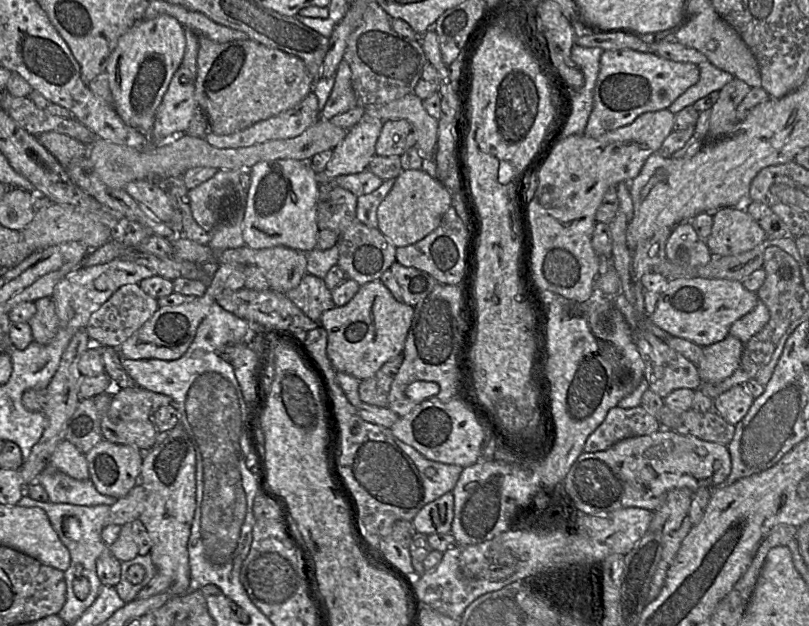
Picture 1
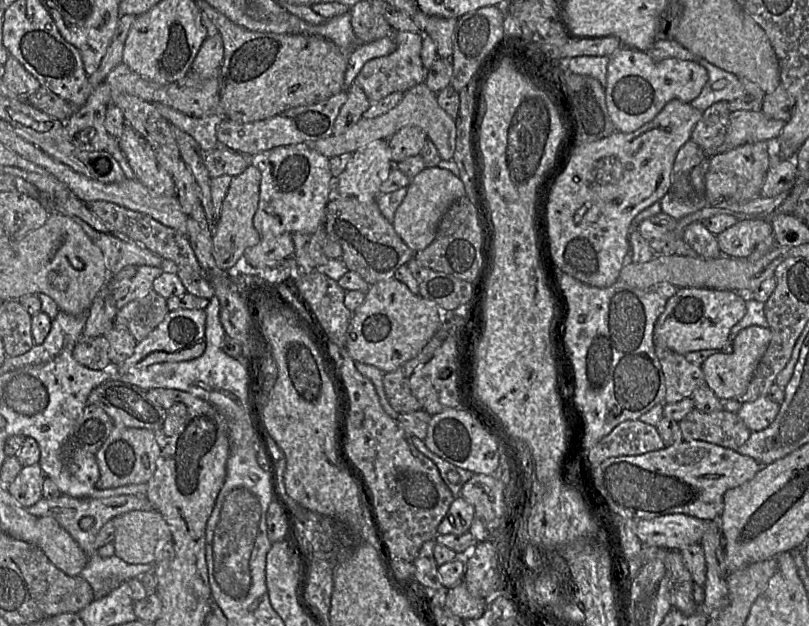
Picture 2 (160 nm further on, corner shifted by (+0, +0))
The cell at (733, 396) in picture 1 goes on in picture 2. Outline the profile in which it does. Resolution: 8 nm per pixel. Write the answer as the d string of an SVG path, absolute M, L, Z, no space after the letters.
M764 396L752 402L743 402L737 414L752 432L756 432L767 428L774 421L779 407L779 403Z

